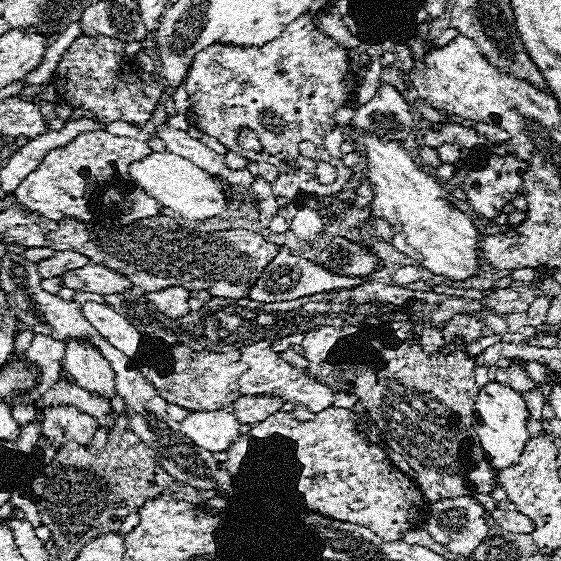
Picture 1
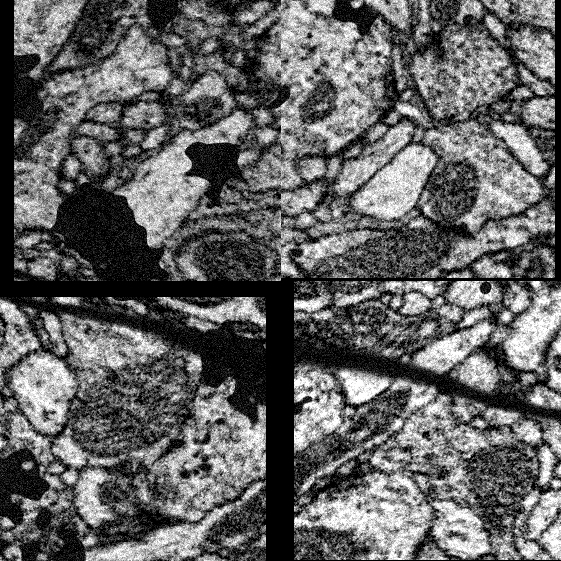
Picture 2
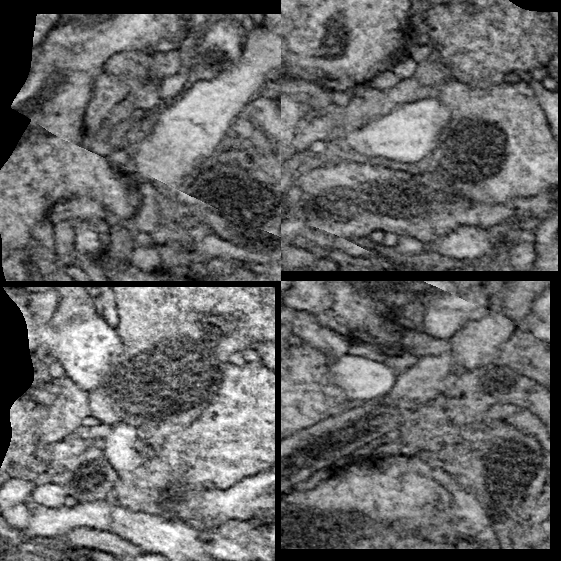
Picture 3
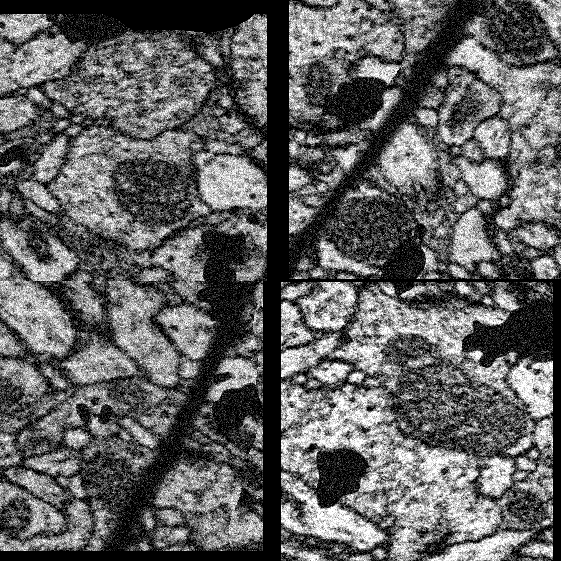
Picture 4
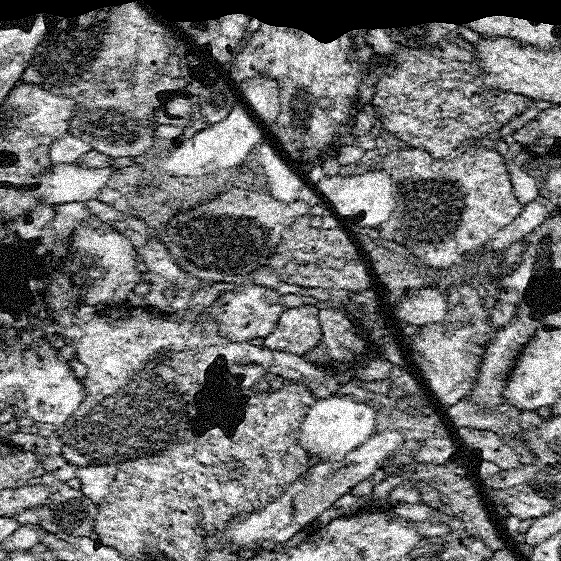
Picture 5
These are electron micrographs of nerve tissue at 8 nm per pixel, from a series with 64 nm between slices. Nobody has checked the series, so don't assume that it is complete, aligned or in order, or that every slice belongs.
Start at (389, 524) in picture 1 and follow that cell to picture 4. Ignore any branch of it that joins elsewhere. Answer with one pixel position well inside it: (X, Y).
(341, 443)

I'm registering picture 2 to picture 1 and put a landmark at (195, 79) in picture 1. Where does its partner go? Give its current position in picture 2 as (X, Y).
(386, 55)

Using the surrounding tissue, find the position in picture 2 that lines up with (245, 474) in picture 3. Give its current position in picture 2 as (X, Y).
(214, 502)

